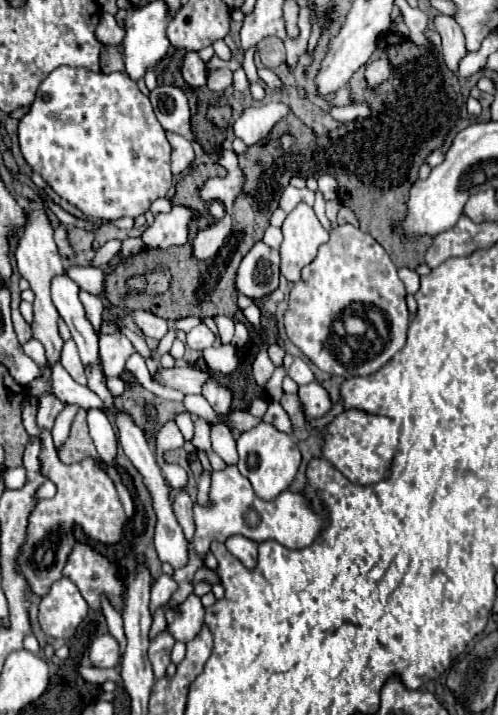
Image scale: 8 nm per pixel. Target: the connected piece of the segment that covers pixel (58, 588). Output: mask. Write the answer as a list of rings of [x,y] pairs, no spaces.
[[[61,578],[51,586],[49,594],[41,598],[39,626],[53,638],[71,640],[77,636],[77,628],[85,620],[87,610],[79,588],[69,578]]]

